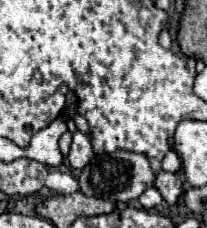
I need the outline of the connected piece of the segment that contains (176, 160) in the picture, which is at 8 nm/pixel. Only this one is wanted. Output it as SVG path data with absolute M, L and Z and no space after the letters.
M168 151L166 157L162 159L162 169L176 173L176 171L180 169L180 157L178 157L174 151Z

